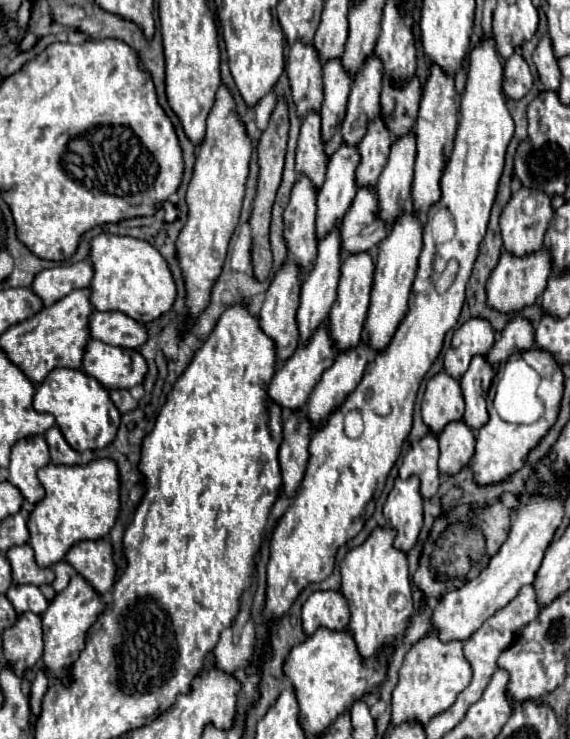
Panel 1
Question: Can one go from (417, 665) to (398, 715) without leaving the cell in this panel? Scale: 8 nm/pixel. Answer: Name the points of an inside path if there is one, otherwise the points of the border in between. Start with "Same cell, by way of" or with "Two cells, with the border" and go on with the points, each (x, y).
Same cell, by way of (407, 702)

